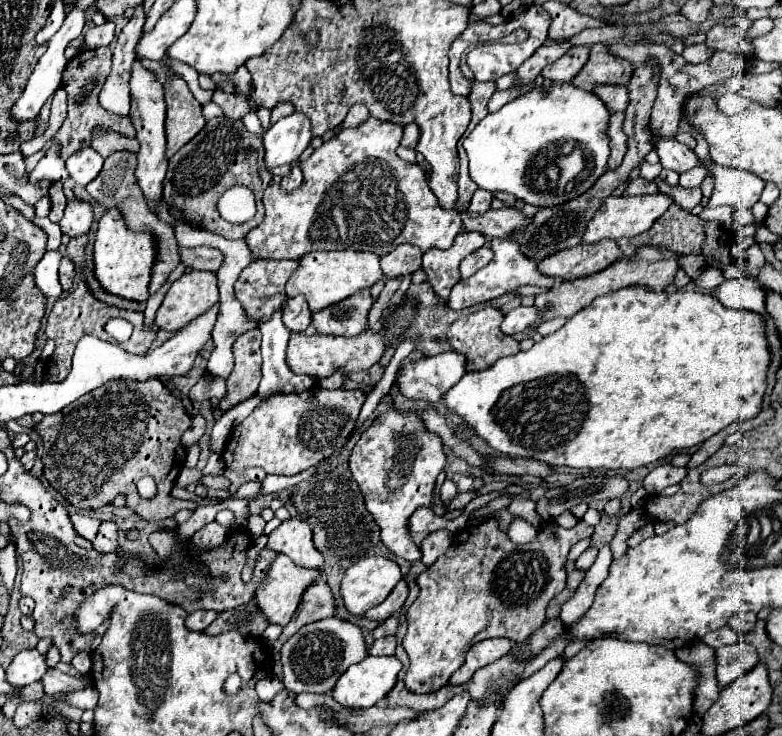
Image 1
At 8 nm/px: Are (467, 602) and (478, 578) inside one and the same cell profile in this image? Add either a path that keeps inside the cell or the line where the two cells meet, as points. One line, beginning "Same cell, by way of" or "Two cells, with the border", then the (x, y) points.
Same cell, by way of (468, 591)

